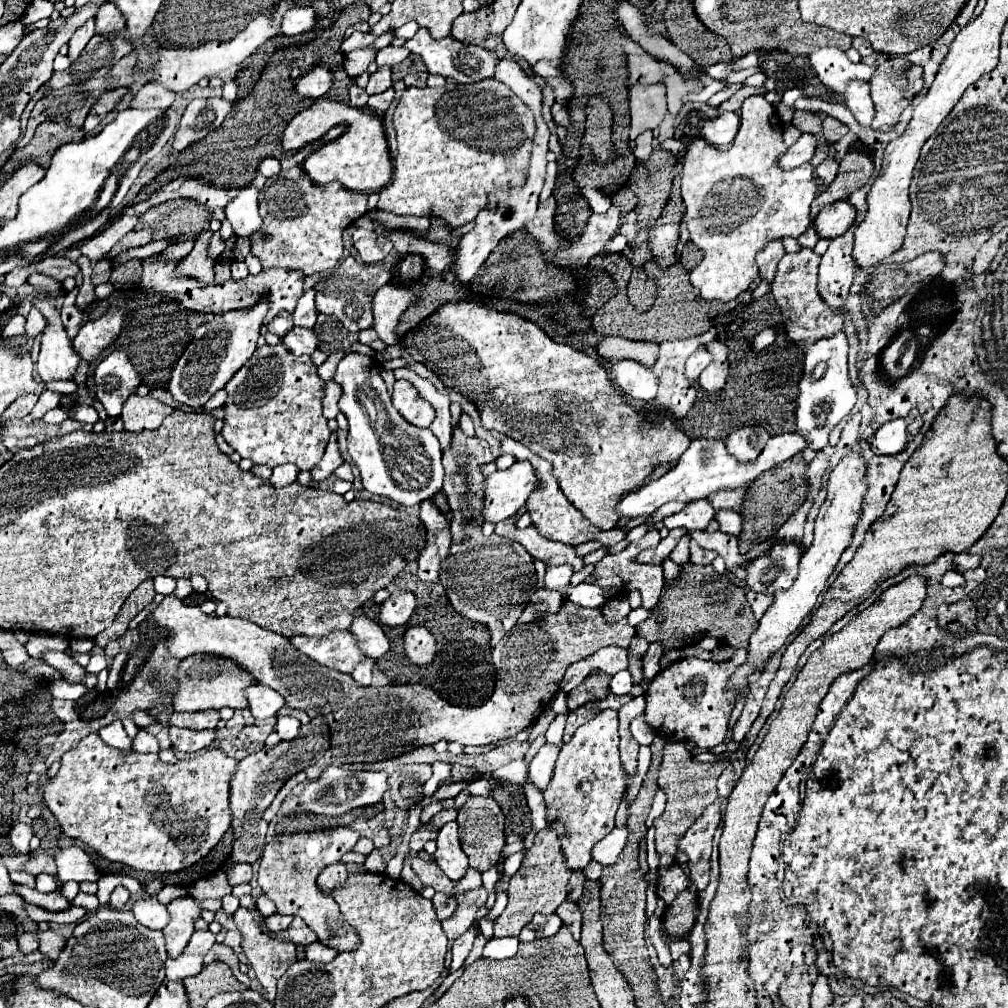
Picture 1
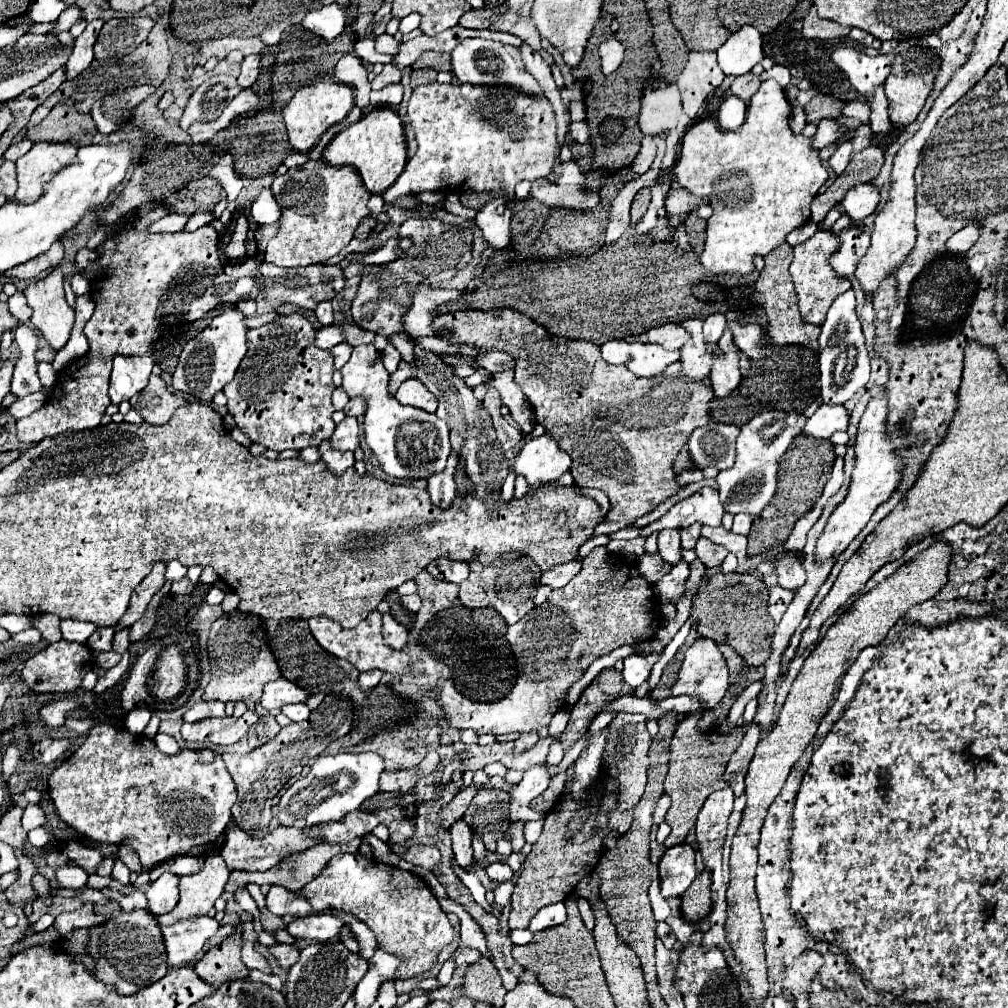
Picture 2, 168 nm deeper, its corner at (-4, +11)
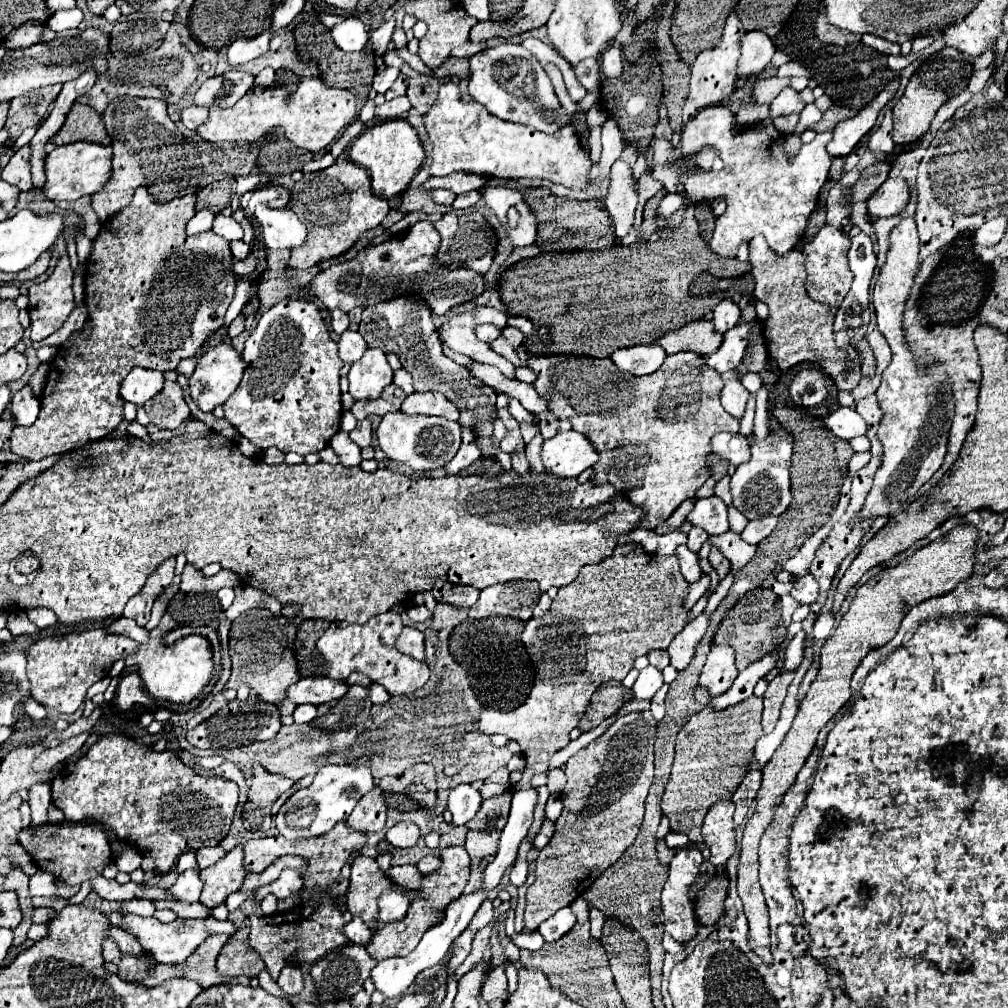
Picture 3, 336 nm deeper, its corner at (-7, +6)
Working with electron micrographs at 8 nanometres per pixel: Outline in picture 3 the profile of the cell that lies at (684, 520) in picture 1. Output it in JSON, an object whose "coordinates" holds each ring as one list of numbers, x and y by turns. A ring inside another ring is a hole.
{"coordinates":[[716,495,698,499,696,505,694,505,694,509,690,511,690,515,686,519,692,525,702,527,710,535,720,535,720,533,726,533,728,531,726,503,720,497,716,497]]}

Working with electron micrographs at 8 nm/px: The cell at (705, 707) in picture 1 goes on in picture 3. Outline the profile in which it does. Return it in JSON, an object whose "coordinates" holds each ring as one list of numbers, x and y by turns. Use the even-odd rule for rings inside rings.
{"coordinates":[[712,645,706,665,700,673,700,683,710,691,712,697,722,695,730,689,738,675,734,665,734,649,728,645]]}

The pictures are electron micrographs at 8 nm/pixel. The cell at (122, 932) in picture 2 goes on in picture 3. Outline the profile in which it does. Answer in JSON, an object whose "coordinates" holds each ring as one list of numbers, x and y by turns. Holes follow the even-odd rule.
{"coordinates":[[150,953,142,955,122,955,120,963,118,963,118,977,122,977,128,983,136,983,142,985,144,977,148,977,148,973,152,973,152,967,156,967,156,961,152,961]]}

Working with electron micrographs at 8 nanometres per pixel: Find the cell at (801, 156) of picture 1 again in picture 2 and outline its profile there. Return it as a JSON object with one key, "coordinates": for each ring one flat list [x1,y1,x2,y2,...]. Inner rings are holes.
{"coordinates":[[825,118,825,120,821,120,821,124,817,126,817,134,815,134,815,138,813,138,813,148,821,150,821,148,825,148,825,146,829,146,829,144,833,144,833,142,837,142,837,140,841,140,845,134,847,134,847,128,845,128,845,126,837,124,835,120]]}

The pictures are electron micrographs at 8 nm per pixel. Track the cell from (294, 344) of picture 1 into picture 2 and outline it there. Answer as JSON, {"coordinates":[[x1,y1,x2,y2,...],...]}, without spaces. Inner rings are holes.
{"coordinates":[[327,326,327,328,319,328,317,330,317,340,315,344,319,348,333,348,337,344,343,344,345,342,345,334,339,326]]}

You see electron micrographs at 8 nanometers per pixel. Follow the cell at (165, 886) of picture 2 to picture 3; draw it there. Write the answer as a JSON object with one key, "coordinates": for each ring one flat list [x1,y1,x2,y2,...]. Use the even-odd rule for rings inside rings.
{"coordinates":[[198,871,180,873,176,883,168,891,174,897,174,901,188,901,188,903,198,901,200,891,202,891,202,881,200,881]]}

